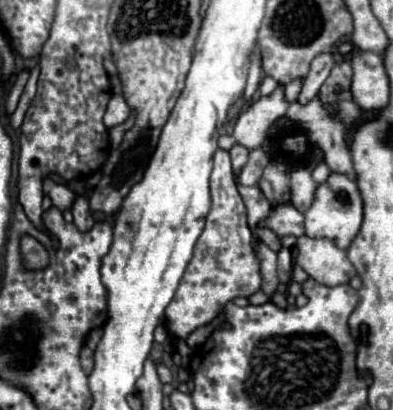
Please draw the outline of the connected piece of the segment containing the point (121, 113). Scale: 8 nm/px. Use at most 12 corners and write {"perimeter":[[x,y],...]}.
{"perimeter":[[113,95],[105,111],[105,125],[123,123],[129,111],[123,95]]}

